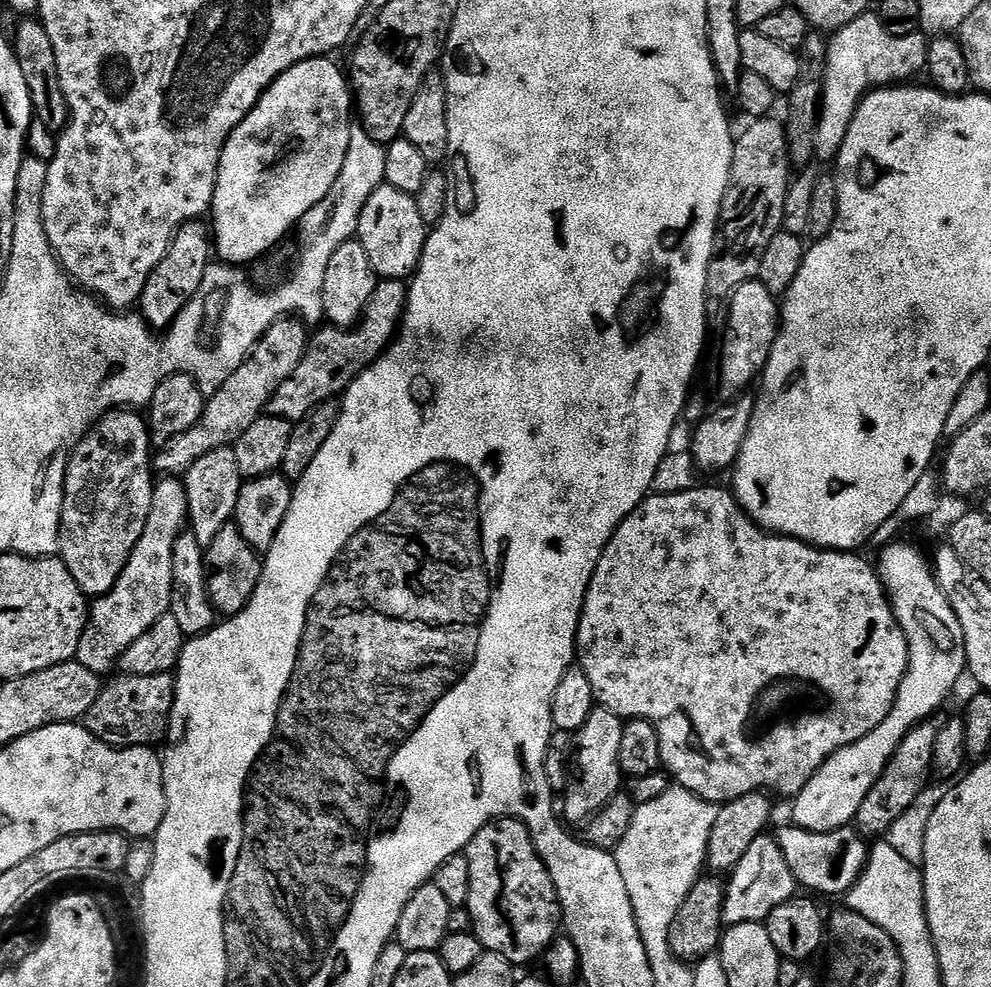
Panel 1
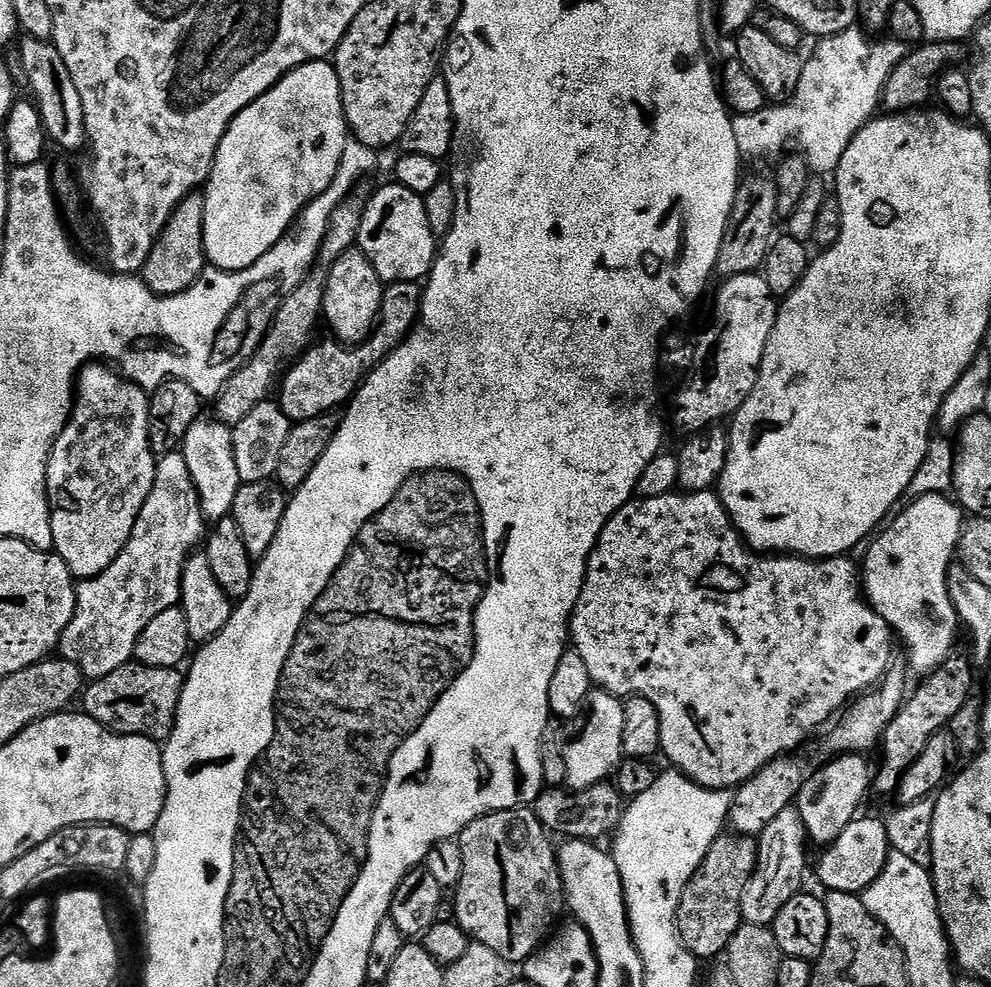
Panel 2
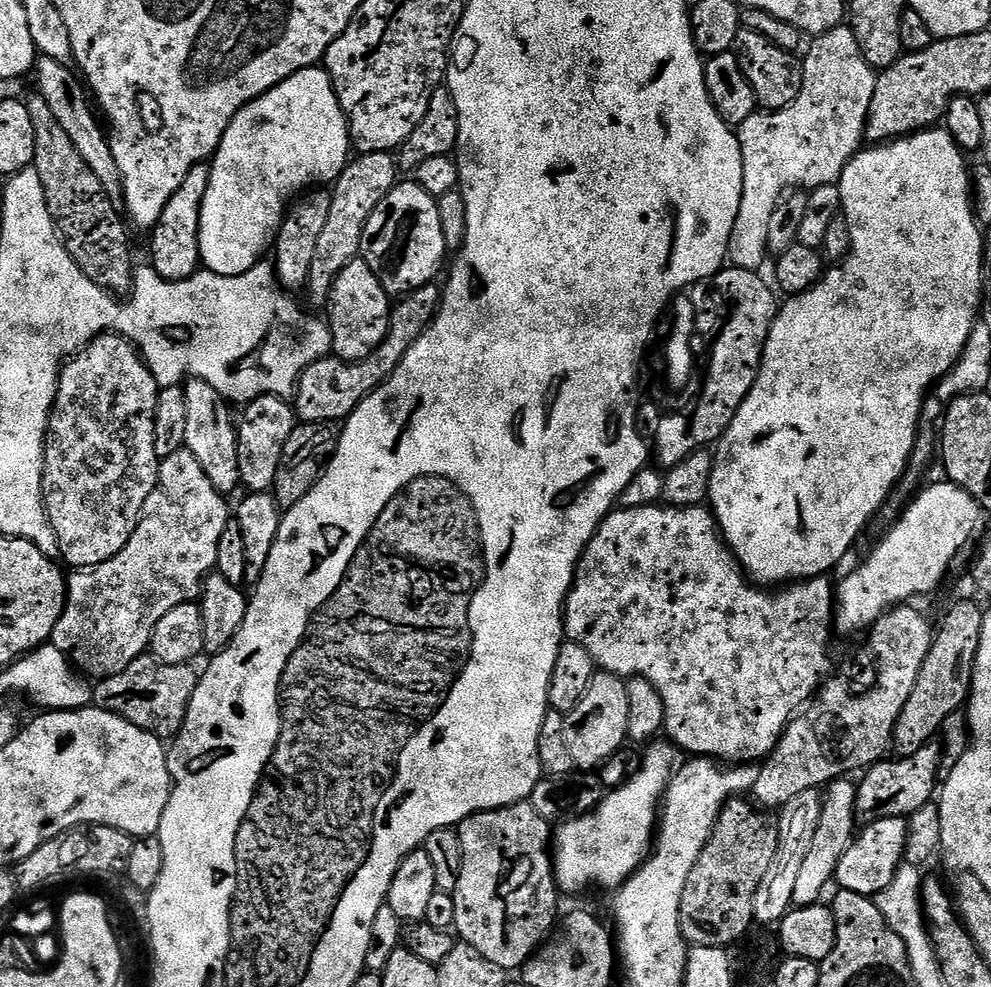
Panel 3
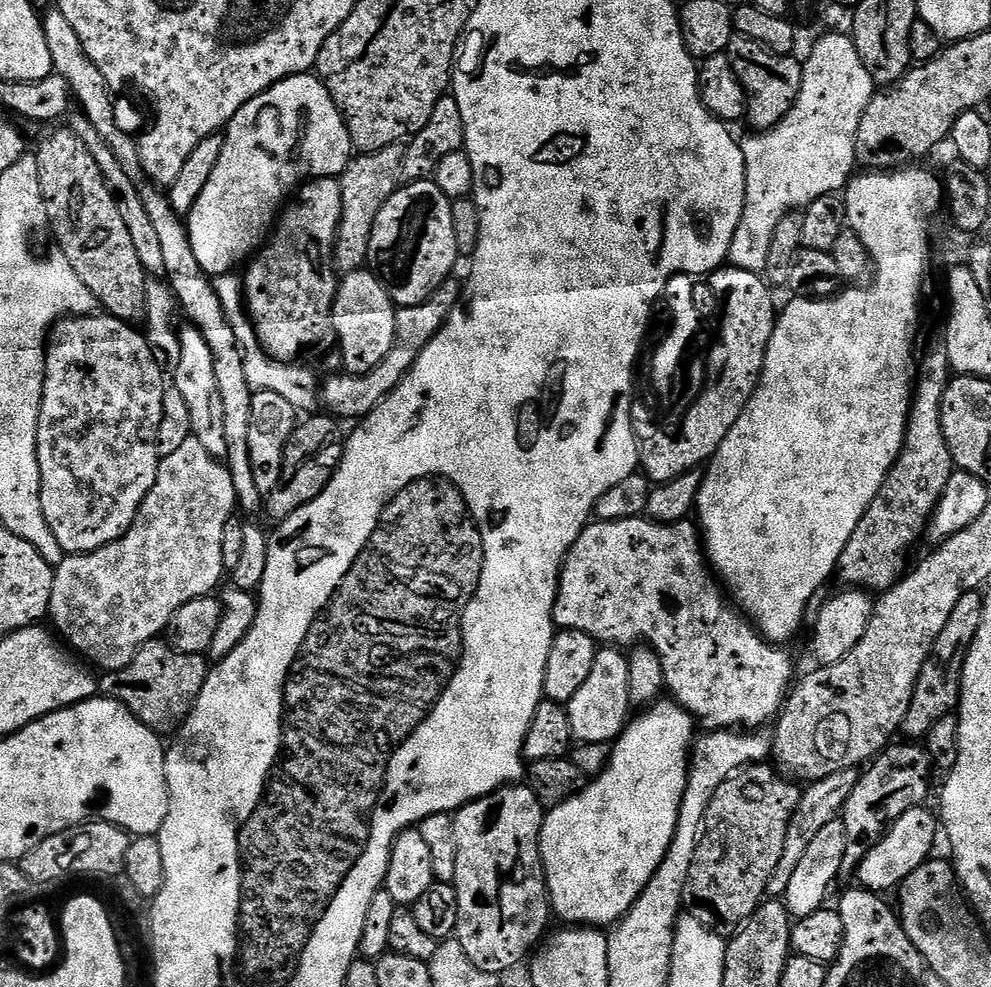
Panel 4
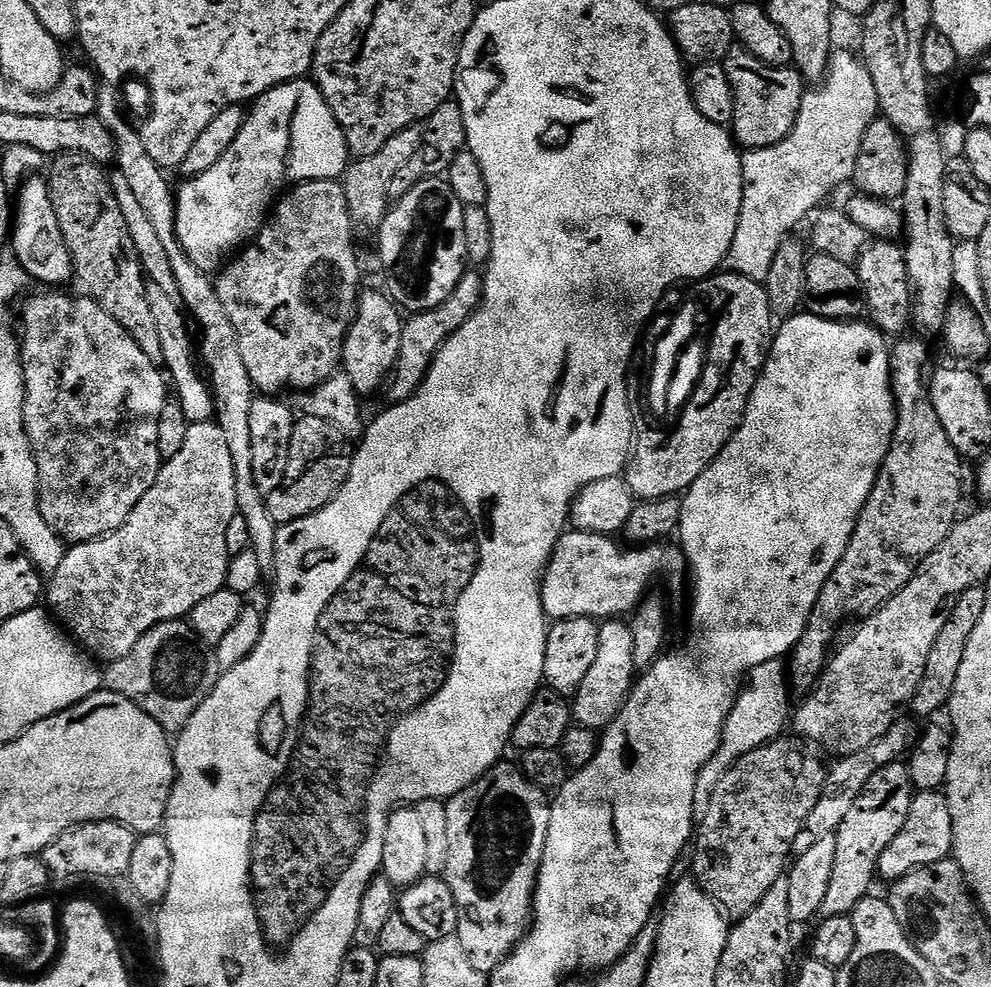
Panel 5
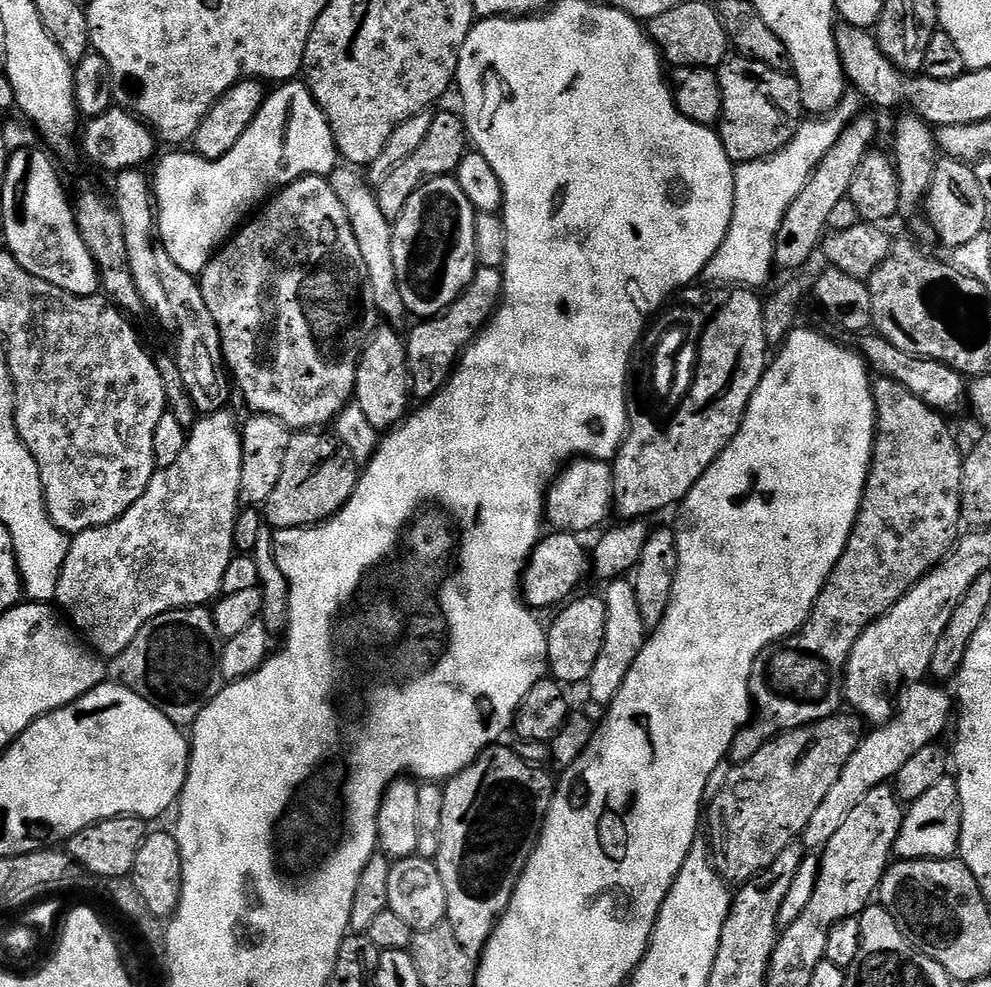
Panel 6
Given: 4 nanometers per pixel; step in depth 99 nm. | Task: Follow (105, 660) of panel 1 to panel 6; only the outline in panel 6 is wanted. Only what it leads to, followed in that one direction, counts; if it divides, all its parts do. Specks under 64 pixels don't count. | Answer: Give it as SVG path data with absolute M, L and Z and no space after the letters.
M225 410L201 415L189 431L186 450L182 450L182 455L179 456L178 462L174 462L174 466L169 468L157 470L152 476L152 481L146 486L142 498L138 498L138 502L134 502L134 506L130 506L130 510L126 510L126 514L122 514L117 520L110 522L106 526L98 526L85 532L77 532L71 537L68 553L66 554L66 562L62 566L62 574L58 578L55 603L62 609L63 615L70 621L71 627L77 633L82 634L83 639L101 657L111 658L122 654L126 650L126 646L130 646L130 642L134 642L138 630L142 626L146 626L148 620L153 620L162 614L172 612L175 608L199 608L215 601L221 595L222 574L226 574L226 566L230 566L234 555L232 546L234 542L234 522L236 521L236 513L241 507L242 442L240 441L240 434L242 428L238 420L236 424L236 420L231 416L230 412Z

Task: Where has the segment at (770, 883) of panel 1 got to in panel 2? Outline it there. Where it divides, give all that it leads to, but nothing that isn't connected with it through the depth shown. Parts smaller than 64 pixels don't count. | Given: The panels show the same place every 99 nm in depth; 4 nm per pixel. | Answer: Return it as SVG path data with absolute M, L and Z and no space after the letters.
M790 806L786 810L782 810L782 814L778 814L778 818L774 818L774 822L770 822L770 826L766 826L766 830L760 833L756 872L750 878L740 903L741 917L747 923L771 925L772 921L776 919L778 910L782 910L782 906L786 906L786 902L790 902L790 898L801 891L800 883L804 880L804 871L807 868L809 871L810 868L810 860L808 864L809 840L808 830L802 822L802 814L799 807L796 806Z

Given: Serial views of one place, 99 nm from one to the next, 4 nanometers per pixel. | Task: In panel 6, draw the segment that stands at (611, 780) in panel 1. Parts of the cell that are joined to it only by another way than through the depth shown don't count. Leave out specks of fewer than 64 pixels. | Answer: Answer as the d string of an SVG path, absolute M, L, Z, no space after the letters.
M631 579L613 580L605 588L608 589L603 589L602 595L606 602L606 638L602 642L602 654L598 654L598 662L594 662L594 670L586 682L593 702L601 706L611 704L616 697L646 639L646 629L638 610L638 598L634 598Z

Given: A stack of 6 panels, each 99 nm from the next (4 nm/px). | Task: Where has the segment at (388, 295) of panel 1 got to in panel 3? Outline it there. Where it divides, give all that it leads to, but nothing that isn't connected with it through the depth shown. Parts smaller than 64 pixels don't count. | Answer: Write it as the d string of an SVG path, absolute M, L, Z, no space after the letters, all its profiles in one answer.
M433 282L421 288L415 288L413 292L399 297L398 303L392 310L392 321L388 327L388 336L382 342L382 346L378 346L378 350L374 350L374 354L370 354L365 360L359 360L357 364L351 364L345 360L327 358L316 361L308 366L301 374L296 386L294 411L297 417L305 424L331 425L333 422L336 422L332 420L337 420L337 422L347 420L350 413L352 413L377 386L391 378L392 372L398 366L400 359L408 353L410 346L414 346L414 342L418 342L418 338L423 336L424 331L432 325L433 318L435 318L436 313L440 311L441 295L441 285Z

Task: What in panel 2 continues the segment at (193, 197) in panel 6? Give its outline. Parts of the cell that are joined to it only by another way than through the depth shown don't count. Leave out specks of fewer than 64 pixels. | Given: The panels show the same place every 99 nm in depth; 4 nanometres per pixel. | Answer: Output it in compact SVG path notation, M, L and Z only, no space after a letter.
M312 60L293 72L287 72L269 92L243 108L233 118L218 146L212 174L203 189L207 263L226 272L240 272L254 266L278 241L289 235L288 227L297 223L303 209L334 182L349 139L340 79L328 60Z

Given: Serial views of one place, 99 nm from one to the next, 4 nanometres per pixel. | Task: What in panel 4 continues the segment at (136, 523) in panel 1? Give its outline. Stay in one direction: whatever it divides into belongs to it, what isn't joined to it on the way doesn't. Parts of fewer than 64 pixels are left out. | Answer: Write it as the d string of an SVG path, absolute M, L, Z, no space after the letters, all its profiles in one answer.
M93 314L91 316L69 316L65 319L56 321L51 333L50 343L46 348L44 361L46 362L46 370L44 371L44 389L42 390L42 410L38 418L38 438L36 439L36 457L38 458L38 466L40 467L40 501L42 502L42 514L46 514L46 522L50 526L50 530L54 530L54 538L58 538L58 546L62 546L65 554L79 554L82 552L93 552L102 546L106 546L110 542L114 542L120 536L127 532L128 528L134 522L134 518L138 514L138 510L142 506L142 502L146 498L146 494L150 494L150 490L156 481L156 475L160 469L161 454L160 448L156 445L158 442L158 430L162 426L162 406L164 405L164 393L166 391L166 383L164 384L164 372L160 369L160 364L156 361L158 357L157 349L153 348L148 342L148 337L143 331L135 332L133 325L126 320L120 320L118 317L109 314Z

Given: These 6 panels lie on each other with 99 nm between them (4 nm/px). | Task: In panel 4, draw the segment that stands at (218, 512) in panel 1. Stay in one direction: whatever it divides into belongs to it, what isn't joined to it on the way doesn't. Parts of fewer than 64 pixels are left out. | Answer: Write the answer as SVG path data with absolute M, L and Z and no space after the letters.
M184 322L178 328L178 357L180 365L176 368L174 386L186 398L186 406L190 406L190 426L194 439L202 442L206 450L217 458L228 455L226 442L226 413L222 408L222 390L218 390L218 374L214 374L214 354L210 346L206 346L206 338L202 338L202 330Z

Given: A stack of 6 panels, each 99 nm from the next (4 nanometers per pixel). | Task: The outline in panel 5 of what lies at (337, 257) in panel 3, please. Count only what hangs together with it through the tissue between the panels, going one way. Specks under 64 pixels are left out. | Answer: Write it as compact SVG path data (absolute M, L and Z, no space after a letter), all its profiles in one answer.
M423 127L407 128L394 134L394 138L390 138L390 142L386 142L386 146L382 146L382 150L378 150L378 154L362 156L349 163L348 171L342 177L342 183L353 225L360 227L361 224L364 228L379 229L384 215L387 214L390 207L388 199L390 182L394 178L394 174L398 174L398 170L402 170L402 166L406 166L406 162L410 162L410 158L414 158L418 146L422 146L423 137Z

